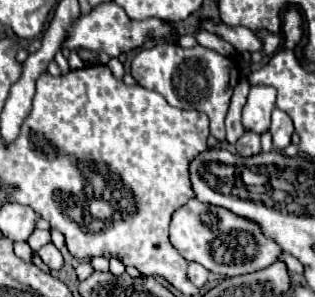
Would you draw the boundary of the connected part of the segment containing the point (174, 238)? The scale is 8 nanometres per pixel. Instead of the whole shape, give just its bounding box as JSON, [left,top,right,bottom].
[169,199,281,277]

